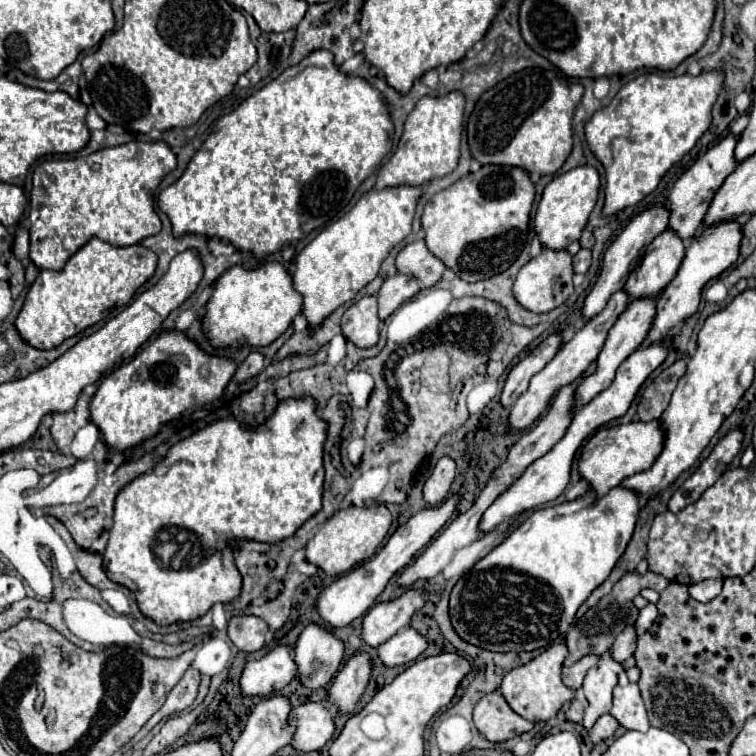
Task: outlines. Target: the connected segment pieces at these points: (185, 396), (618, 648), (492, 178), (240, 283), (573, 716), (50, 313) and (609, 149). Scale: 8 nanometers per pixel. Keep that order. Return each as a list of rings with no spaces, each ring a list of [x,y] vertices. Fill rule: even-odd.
[[[162,332],[130,362],[110,372],[90,402],[90,420],[98,426],[104,442],[118,450],[132,450],[154,438],[162,426],[178,420],[184,412],[222,398],[236,364],[228,358],[208,356],[184,332]]]
[[[634,624],[628,626],[628,630],[622,630],[616,636],[616,642],[612,646],[614,660],[624,662],[626,658],[630,658],[634,654],[634,650],[636,650],[636,640],[638,640],[638,636],[636,636],[636,626]]]
[[[492,164],[470,172],[466,178],[460,178],[446,190],[434,194],[432,200],[424,206],[422,230],[426,232],[428,250],[466,282],[478,282],[490,278],[496,272],[504,272],[518,258],[526,244],[534,194],[534,186],[522,168]]]
[[[266,262],[252,270],[244,270],[242,266],[232,266],[226,272],[222,272],[220,278],[216,280],[214,292],[206,304],[206,314],[202,316],[202,332],[206,340],[210,342],[210,346],[214,348],[228,348],[228,346],[230,348],[246,348],[246,346],[260,348],[260,346],[272,344],[282,332],[286,332],[294,316],[300,314],[300,308],[302,308],[302,296],[294,290],[292,278],[282,268],[282,264]]]
[[[574,698],[570,702],[570,708],[566,710],[566,718],[572,722],[582,722],[582,714],[584,714],[584,702],[580,698]]]
[[[92,238],[74,256],[70,256],[62,270],[40,270],[16,318],[16,330],[30,346],[38,350],[52,350],[64,340],[98,324],[106,310],[126,306],[154,270],[156,254],[142,244],[114,248],[108,242]]]
[[[716,70],[672,78],[644,72],[624,84],[606,108],[594,112],[584,126],[584,134],[588,148],[606,170],[604,216],[638,204],[658,186],[668,168],[694,148],[712,122],[712,106],[722,80],[724,74]]]

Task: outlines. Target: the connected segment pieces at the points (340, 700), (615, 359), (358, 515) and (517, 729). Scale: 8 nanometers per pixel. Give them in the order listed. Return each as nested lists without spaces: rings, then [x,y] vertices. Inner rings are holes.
[[[356,652],[340,668],[328,690],[328,702],[340,712],[352,712],[362,692],[368,686],[372,672],[372,656],[368,652]]]
[[[648,296],[648,298],[636,298],[628,304],[628,308],[620,314],[620,318],[616,320],[616,324],[610,328],[610,334],[608,334],[608,340],[602,348],[602,352],[598,354],[596,358],[596,364],[598,364],[598,370],[594,374],[590,374],[588,378],[582,380],[578,392],[576,392],[576,408],[588,404],[598,392],[606,390],[610,384],[612,384],[612,378],[618,370],[618,366],[646,340],[648,336],[648,330],[652,328],[652,322],[654,322],[654,316],[656,316],[656,298],[654,296]]]
[[[374,504],[368,508],[344,508],[338,510],[334,516],[330,516],[322,530],[308,540],[306,544],[306,560],[320,570],[324,570],[328,576],[340,576],[348,570],[352,570],[356,564],[368,560],[376,548],[384,542],[388,530],[392,524],[392,516],[384,504]]]
[[[500,692],[480,698],[474,706],[474,726],[490,742],[504,742],[534,728],[532,722],[524,720],[508,706]]]

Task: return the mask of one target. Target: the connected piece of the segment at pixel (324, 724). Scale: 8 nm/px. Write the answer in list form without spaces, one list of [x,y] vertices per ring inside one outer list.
[[[306,702],[296,706],[292,708],[288,720],[290,724],[296,724],[292,746],[300,752],[320,750],[334,734],[334,714],[326,702]]]

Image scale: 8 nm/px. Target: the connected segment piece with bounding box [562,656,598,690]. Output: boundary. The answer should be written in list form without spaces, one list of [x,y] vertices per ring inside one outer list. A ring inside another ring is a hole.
[[[584,656],[584,658],[580,658],[574,666],[564,668],[564,670],[562,670],[562,682],[564,682],[564,686],[568,686],[568,688],[572,688],[572,690],[578,690],[578,688],[582,686],[582,682],[584,682],[586,672],[588,672],[592,666],[596,666],[596,662],[598,662],[598,656]]]

